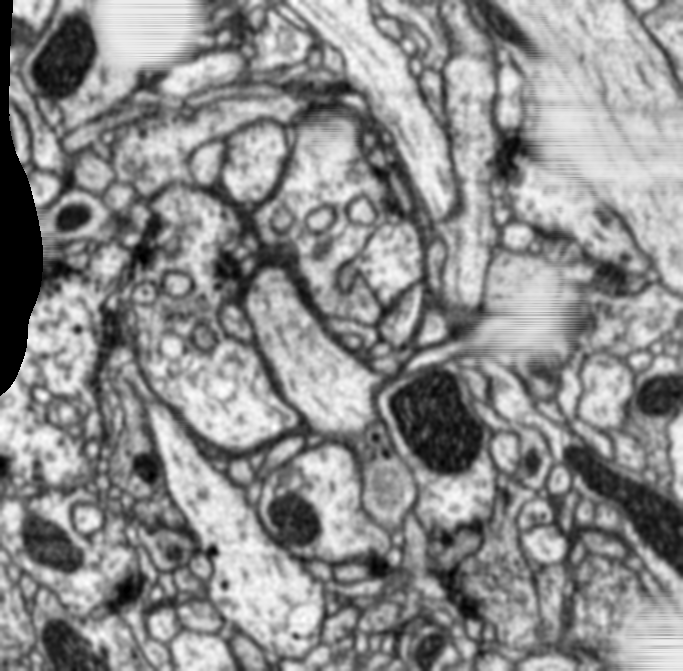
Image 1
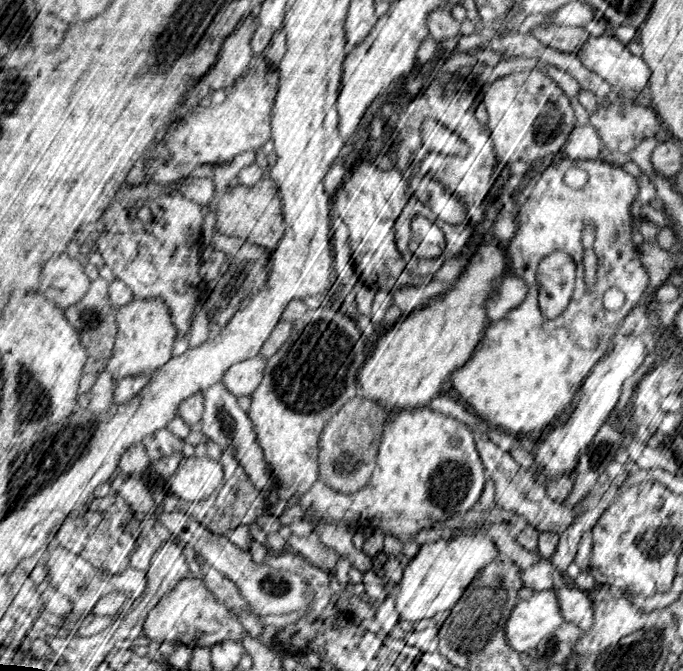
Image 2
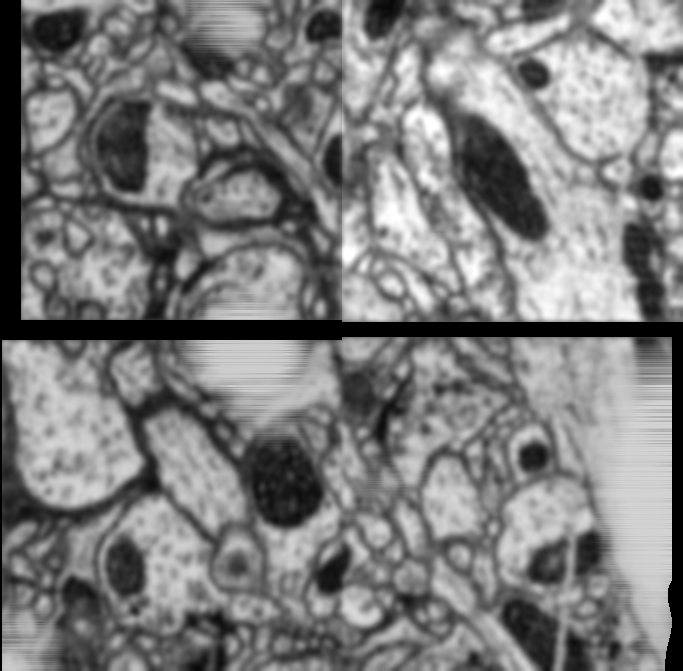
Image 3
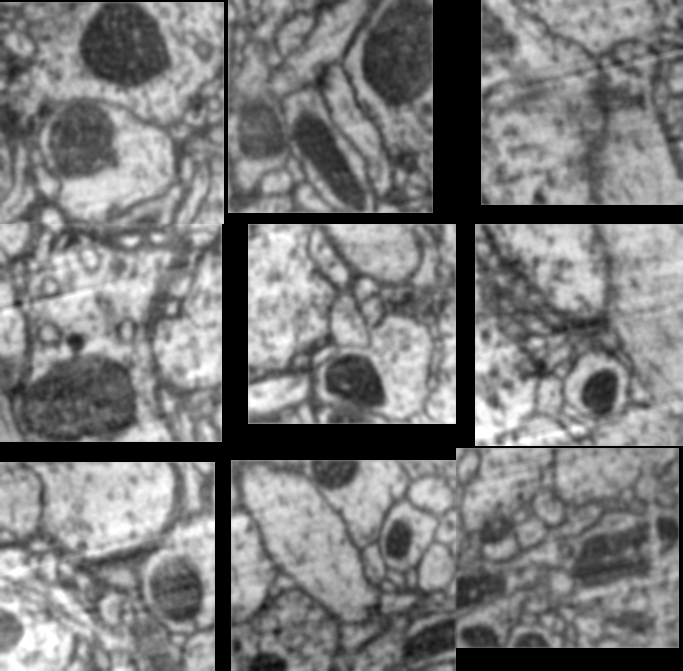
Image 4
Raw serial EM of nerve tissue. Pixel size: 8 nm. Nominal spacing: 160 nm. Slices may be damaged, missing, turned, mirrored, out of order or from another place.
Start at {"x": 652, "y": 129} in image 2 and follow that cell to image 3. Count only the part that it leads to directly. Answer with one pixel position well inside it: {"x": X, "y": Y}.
{"x": 61, "y": 164}

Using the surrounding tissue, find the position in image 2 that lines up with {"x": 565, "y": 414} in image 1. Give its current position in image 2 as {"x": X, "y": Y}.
{"x": 182, "y": 345}

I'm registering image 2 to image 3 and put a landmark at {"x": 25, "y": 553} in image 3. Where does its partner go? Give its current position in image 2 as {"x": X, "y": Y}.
{"x": 558, "y": 493}

